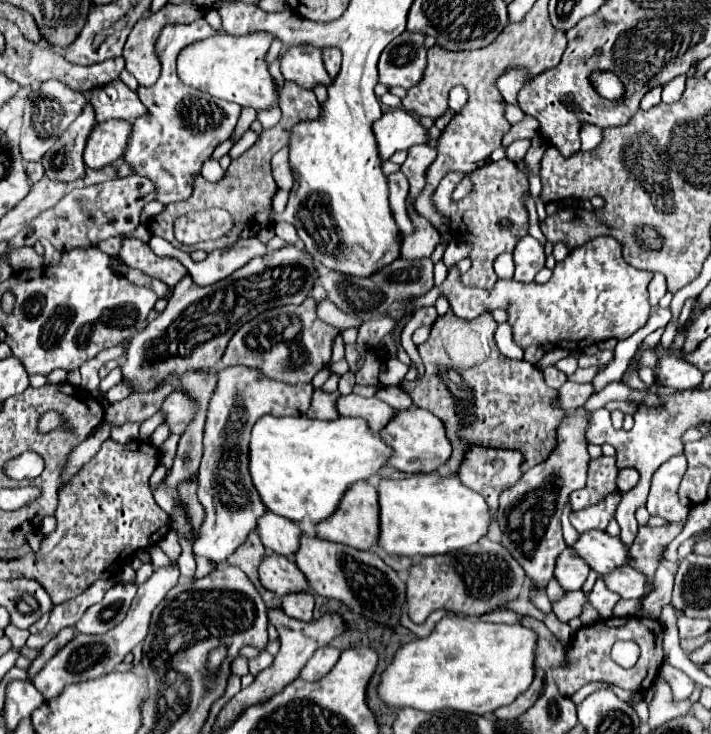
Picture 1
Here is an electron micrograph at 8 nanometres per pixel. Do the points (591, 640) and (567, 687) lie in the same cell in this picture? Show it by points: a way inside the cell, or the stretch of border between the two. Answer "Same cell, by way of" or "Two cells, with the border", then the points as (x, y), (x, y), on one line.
Same cell, by way of (574, 661)

